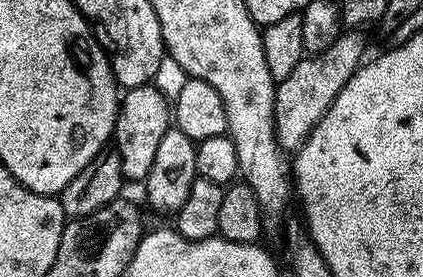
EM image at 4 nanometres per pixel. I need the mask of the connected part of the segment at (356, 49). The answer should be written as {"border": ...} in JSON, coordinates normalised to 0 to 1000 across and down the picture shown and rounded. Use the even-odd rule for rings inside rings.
{"border":[[[835,108],[804,112],[801,134],[778,166],[778,181],[719,199],[712,224],[683,267],[683,282],[657,292],[650,325],[650,495],[669,542],[704,542],[730,498],[730,484],[759,440],[759,426],[787,383],[797,339],[816,325],[816,296],[861,227],[858,184],[865,144]]]}

